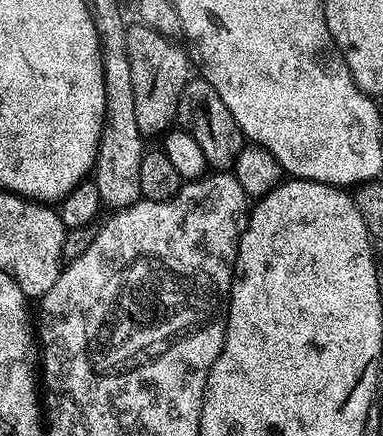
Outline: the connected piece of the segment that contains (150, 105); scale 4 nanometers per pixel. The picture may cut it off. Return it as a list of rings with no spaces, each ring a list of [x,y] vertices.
[[[136,22],[128,28],[126,54],[130,62],[130,80],[134,86],[135,119],[145,138],[163,137],[178,120],[178,102],[190,79],[188,56],[169,37]]]

